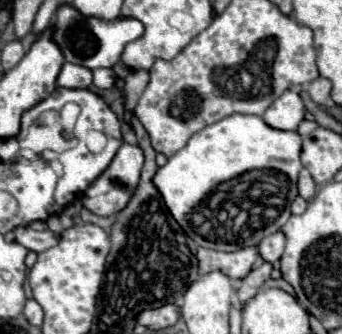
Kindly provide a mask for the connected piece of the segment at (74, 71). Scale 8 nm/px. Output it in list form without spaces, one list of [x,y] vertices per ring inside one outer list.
[[[66,62],[58,74],[58,80],[56,80],[58,86],[62,88],[90,88],[92,84],[92,72],[84,66],[78,66],[78,64],[70,64]]]

